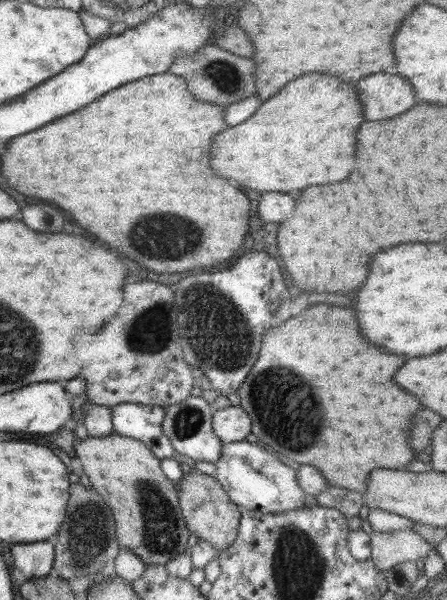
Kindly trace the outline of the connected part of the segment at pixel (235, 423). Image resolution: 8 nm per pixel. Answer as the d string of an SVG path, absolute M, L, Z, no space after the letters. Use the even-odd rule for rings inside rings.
M240 405L214 410L211 427L222 445L245 440L246 435L251 432L250 417L242 412Z

